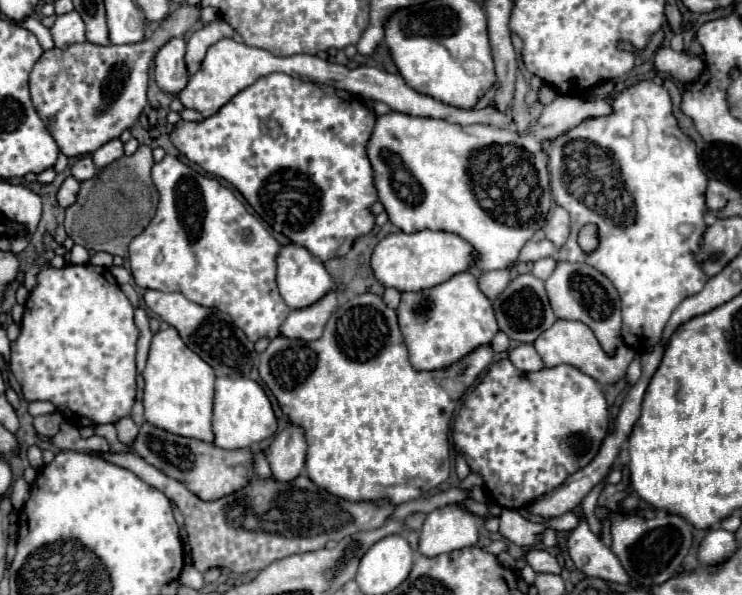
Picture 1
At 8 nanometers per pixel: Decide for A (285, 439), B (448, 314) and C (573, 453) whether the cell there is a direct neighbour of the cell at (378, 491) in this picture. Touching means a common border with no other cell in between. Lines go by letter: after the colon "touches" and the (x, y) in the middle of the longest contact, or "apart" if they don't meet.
A: touches (305, 442)
B: touches (408, 352)
C: touches (480, 376)

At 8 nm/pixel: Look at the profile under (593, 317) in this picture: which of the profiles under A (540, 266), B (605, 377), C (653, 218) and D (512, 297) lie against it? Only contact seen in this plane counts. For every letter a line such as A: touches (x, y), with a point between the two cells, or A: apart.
A: touches (552, 270)
B: touches (594, 335)
C: touches (611, 284)
D: touches (548, 300)

